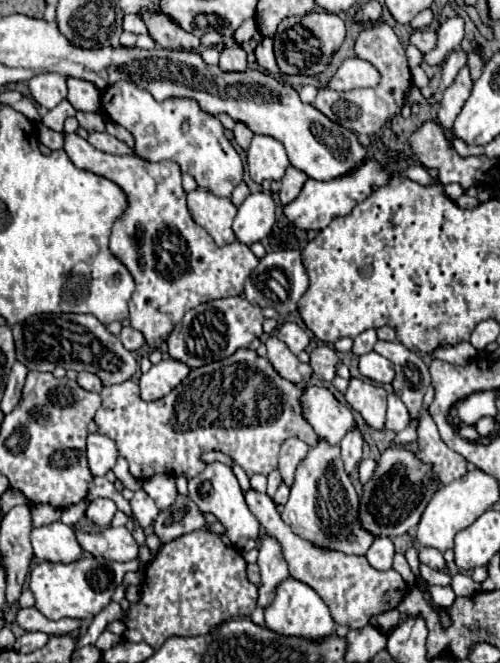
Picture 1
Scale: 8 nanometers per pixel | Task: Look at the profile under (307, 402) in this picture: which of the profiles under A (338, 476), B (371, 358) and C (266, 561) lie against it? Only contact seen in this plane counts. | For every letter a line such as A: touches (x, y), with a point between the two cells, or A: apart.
A: touches (328, 441)
B: apart
C: apart

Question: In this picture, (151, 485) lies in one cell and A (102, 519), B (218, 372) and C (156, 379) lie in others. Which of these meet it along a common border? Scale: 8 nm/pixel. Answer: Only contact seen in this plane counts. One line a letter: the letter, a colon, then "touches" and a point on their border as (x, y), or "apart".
A: apart
B: touches (158, 473)
C: apart

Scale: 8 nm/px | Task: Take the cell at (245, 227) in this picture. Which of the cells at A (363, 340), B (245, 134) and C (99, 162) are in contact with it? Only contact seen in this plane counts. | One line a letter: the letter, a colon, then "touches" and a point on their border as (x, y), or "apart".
A: apart
B: apart
C: touches (243, 243)

